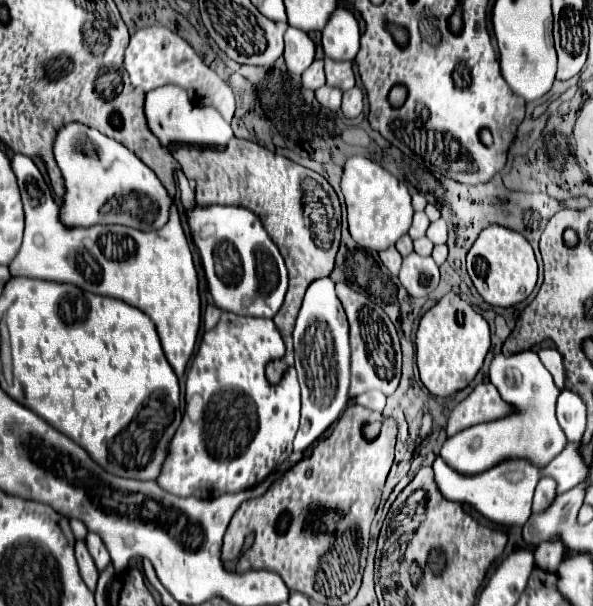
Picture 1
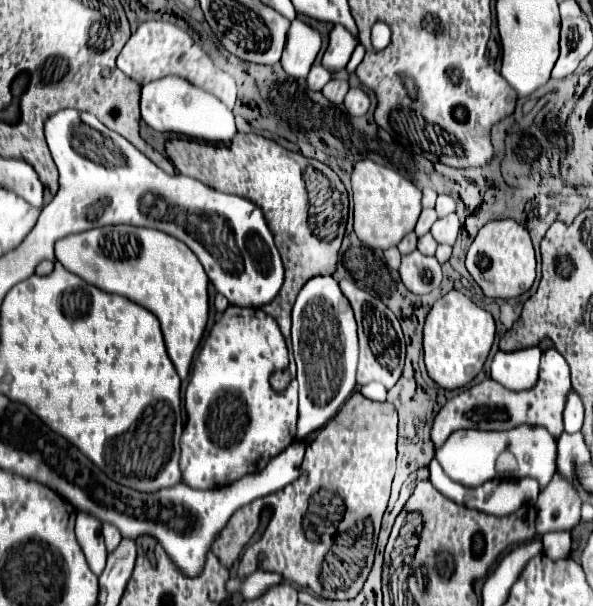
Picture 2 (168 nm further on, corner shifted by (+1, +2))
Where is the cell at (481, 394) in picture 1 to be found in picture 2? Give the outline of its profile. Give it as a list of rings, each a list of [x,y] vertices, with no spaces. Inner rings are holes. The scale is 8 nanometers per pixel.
[[[548,348],[542,354],[540,376],[538,376],[538,382],[532,388],[514,392],[514,390],[504,388],[496,380],[486,378],[484,382],[456,394],[454,398],[450,398],[440,408],[440,412],[434,416],[430,438],[432,438],[434,446],[440,448],[452,432],[472,428],[472,422],[476,420],[474,426],[480,426],[480,428],[486,428],[486,430],[512,430],[512,428],[518,428],[522,424],[542,426],[558,440],[558,436],[564,432],[562,412],[564,412],[566,396],[568,396],[570,390],[572,390],[572,386],[570,386],[570,368],[568,368],[564,356],[556,348]]]

